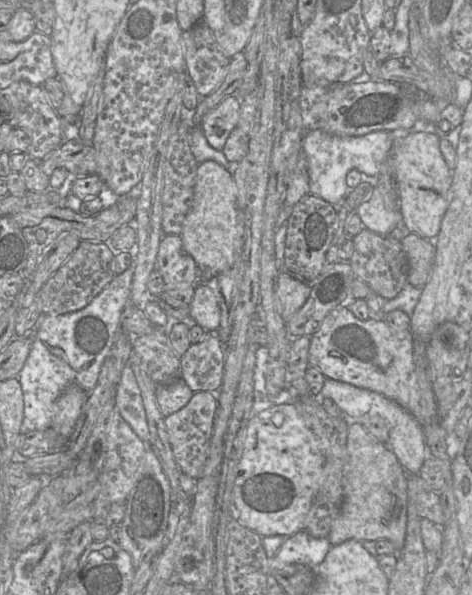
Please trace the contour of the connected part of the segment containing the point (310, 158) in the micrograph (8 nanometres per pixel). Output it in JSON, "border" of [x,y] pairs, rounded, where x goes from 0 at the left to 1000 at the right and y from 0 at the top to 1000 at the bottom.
{"border":[[[680,217],[653,218],[640,234],[640,255],[650,269],[655,326],[718,346],[742,319],[733,309],[735,291],[754,284],[801,297],[809,274],[824,267],[831,242],[822,220],[790,220],[769,229],[714,229]]]}

